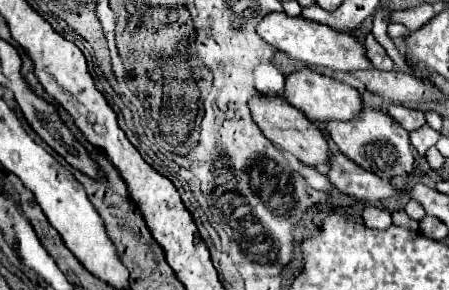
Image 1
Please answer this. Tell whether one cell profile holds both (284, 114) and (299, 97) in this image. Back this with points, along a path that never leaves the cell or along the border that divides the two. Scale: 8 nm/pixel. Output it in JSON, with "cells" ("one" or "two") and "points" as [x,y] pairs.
{"cells":"two","points":[[283,95],[291,106],[301,110],[311,122],[323,128]]}

